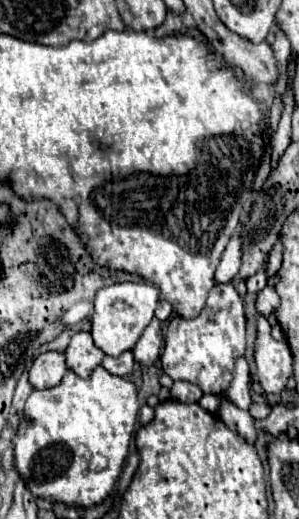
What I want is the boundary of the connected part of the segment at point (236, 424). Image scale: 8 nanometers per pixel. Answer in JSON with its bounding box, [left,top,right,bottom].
[218,401,256,443]

